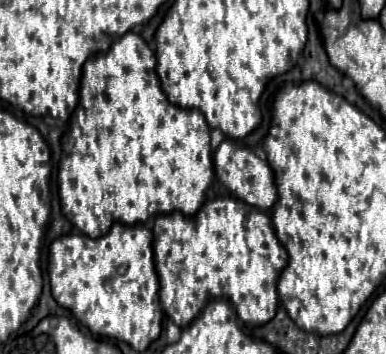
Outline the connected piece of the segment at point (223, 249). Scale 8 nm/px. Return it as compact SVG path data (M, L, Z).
M217 197L205 201L201 209L189 217L179 211L159 215L153 223L153 261L159 275L161 307L175 325L187 327L211 299L221 297L237 309L237 315L243 323L253 327L267 323L275 315L277 281L279 273L287 265L287 251L283 249L279 239L275 239L271 217L265 211L233 197Z

